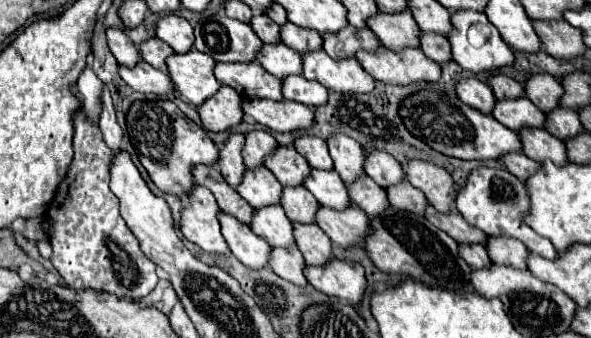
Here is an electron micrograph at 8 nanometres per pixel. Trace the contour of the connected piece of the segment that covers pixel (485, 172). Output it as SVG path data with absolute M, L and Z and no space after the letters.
M481 167L481 169L471 171L471 175L467 177L465 187L461 187L457 191L455 205L457 205L459 213L467 219L469 225L485 231L489 237L509 235L509 237L515 237L515 239L523 241L527 245L527 249L531 249L531 253L537 253L537 255L541 255L545 259L551 259L551 261L557 259L557 251L551 245L551 241L537 235L523 221L527 217L529 209L531 209L531 199L527 195L527 185L521 179L517 179L513 173L509 173L507 169Z

